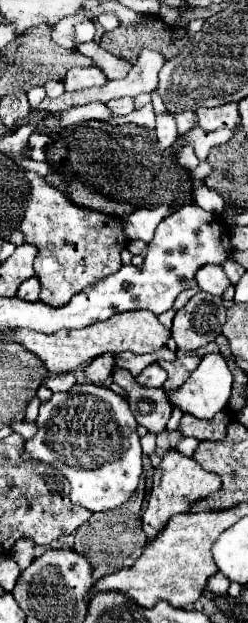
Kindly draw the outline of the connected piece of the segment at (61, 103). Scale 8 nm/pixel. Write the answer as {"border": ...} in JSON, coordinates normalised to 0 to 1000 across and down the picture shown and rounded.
{"border":[[[577,79],[552,101],[536,104],[520,124],[504,127],[464,127],[440,130],[415,140],[383,140],[383,143],[335,143],[335,146],[302,146],[302,149],[254,149],[230,159],[181,159],[157,169],[157,178],[190,178],[190,181],[238,181],[270,172],[302,172],[302,169],[351,169],[367,162],[407,162],[431,165],[440,159],[464,156],[544,156],[560,149],[609,149],[633,140],[633,117],[649,114],[665,101],[665,91],[633,82],[609,79]]]}

